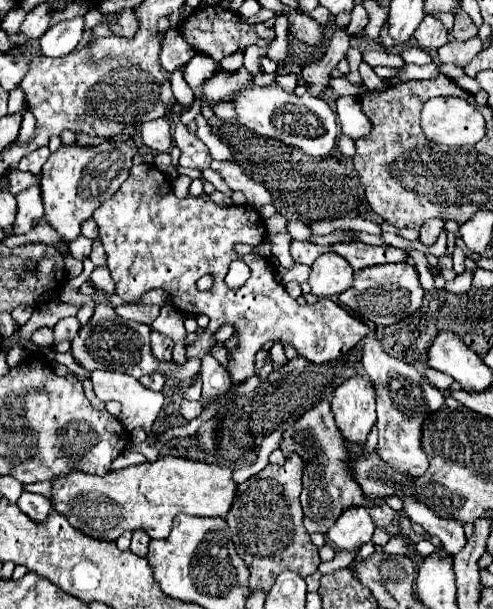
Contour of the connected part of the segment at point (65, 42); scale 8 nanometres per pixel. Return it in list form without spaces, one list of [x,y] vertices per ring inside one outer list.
[[[76,17],[72,21],[60,21],[52,25],[42,37],[40,37],[40,47],[46,57],[62,57],[68,55],[70,51],[76,49],[80,37],[84,31],[82,17]]]

